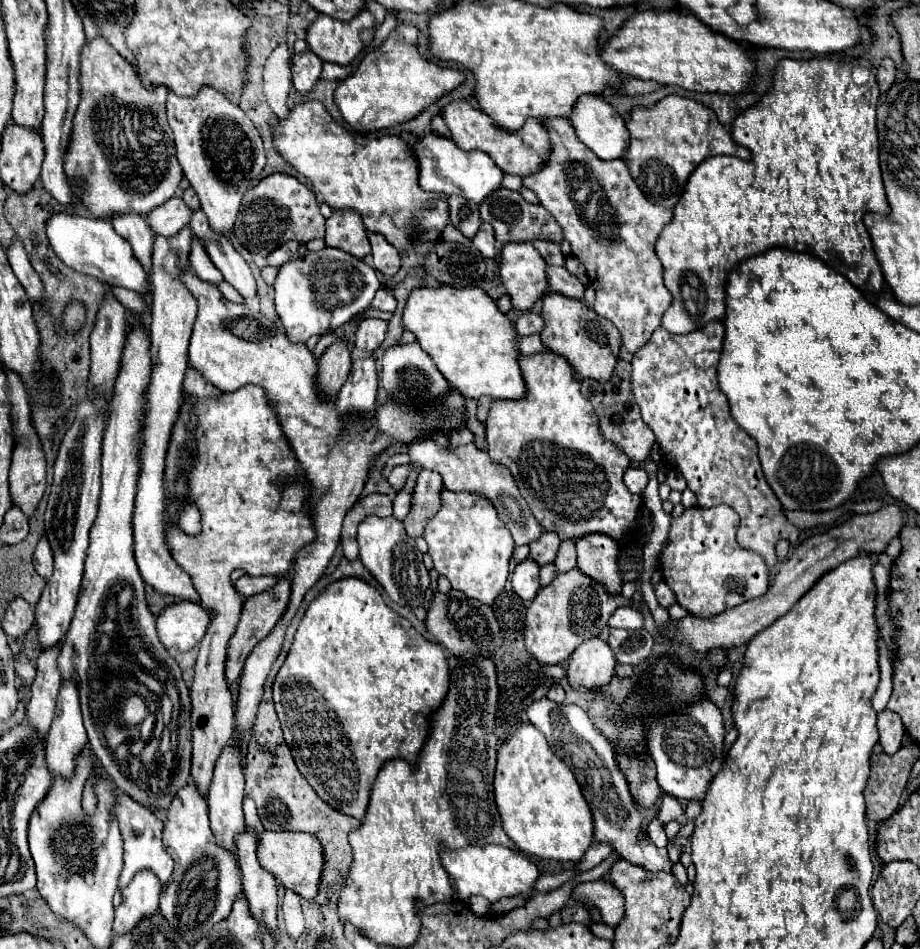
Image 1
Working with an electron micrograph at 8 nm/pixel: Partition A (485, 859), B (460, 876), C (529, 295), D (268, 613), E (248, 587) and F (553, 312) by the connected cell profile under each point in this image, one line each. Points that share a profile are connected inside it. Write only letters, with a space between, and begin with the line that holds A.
A B
C
D
E
F

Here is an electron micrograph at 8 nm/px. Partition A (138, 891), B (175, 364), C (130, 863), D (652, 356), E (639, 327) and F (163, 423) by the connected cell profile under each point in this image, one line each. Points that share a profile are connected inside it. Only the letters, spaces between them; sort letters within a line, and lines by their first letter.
A
B F
C
D
E

